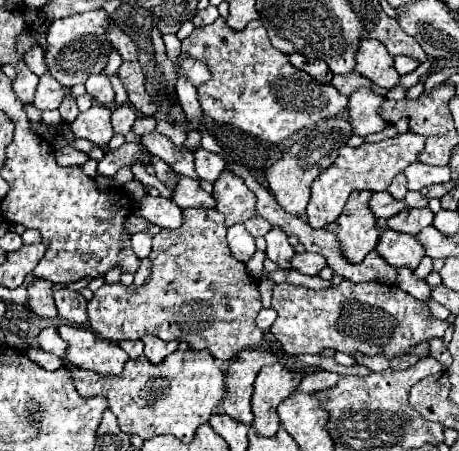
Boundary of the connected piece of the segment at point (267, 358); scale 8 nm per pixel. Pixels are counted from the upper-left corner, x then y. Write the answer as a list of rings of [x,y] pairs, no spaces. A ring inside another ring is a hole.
[[[242,350],[234,360],[230,360],[222,412],[242,424],[252,424],[250,398],[254,380],[262,366],[274,364],[276,360],[278,358],[268,350]]]

